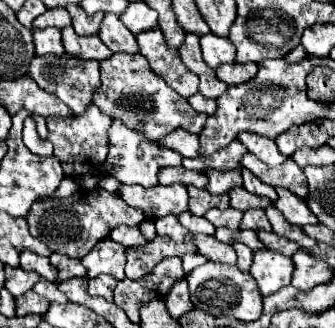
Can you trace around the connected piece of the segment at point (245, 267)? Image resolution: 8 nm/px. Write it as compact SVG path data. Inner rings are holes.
M234 243L234 249L236 249L236 255L238 255L238 269L240 271L250 271L250 265L252 265L252 249L242 245L242 243Z

